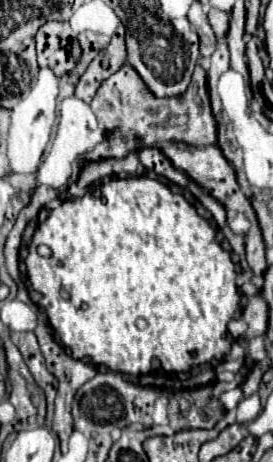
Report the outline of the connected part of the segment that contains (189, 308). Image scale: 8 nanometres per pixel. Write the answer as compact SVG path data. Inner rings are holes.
M129 176L129 178L111 178L107 182L99 182L97 186L91 186L89 192L85 192L81 198L63 200L59 208L49 210L47 218L37 226L33 240L29 244L29 254L25 258L27 264L27 276L31 282L31 288L41 296L39 306L47 312L47 320L59 338L61 344L71 348L71 354L81 360L89 356L93 364L103 364L113 372L123 372L129 376L141 376L153 372L153 364L159 362L161 370L165 372L185 372L195 364L205 364L213 360L223 360L233 344L233 336L227 330L229 320L239 310L239 290L235 286L235 264L225 252L217 240L215 230L211 224L197 214L195 206L189 204L181 194L173 194L163 182L153 180L149 176ZM47 244L51 248L51 256L43 258L37 254L37 246Z

